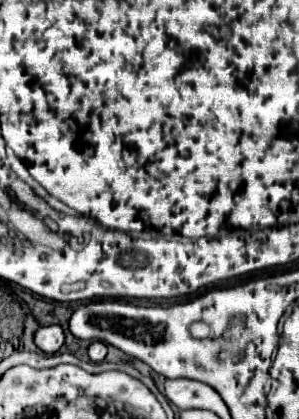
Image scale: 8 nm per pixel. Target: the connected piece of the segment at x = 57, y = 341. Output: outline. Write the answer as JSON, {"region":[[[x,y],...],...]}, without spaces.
{"region":[[[60,325],[40,327],[34,335],[34,341],[44,353],[58,353],[60,347],[64,345],[64,331]]]}

